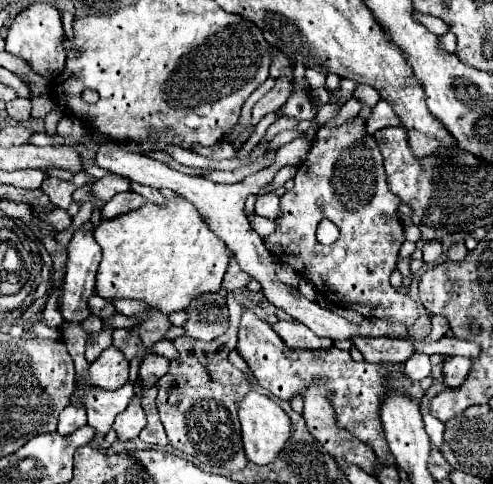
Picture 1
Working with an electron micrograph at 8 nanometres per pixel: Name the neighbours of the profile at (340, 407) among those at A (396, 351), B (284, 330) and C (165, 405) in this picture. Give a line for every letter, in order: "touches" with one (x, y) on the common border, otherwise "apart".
A: touches (382, 363)
B: touches (285, 342)
C: touches (238, 328)

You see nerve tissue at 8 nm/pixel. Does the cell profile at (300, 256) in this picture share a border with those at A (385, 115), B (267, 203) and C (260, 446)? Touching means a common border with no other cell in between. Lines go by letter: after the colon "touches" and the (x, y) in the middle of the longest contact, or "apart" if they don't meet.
A: touches (366, 130)
B: touches (281, 209)
C: apart

